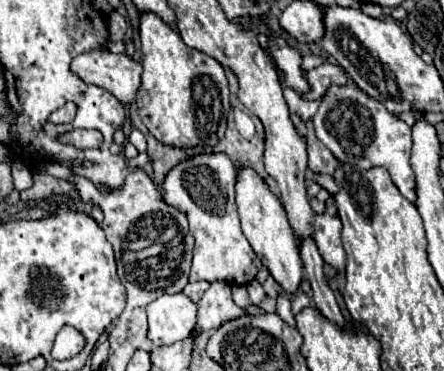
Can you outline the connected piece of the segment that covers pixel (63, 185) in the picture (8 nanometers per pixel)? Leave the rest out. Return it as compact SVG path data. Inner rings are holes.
M35 173L33 179L35 179L33 187L27 189L27 191L21 191L23 201L35 203L37 199L47 199L49 195L63 195L63 193L71 195L73 199L79 199L77 189L67 181L61 181L61 179L55 179L55 177L49 177L49 175L39 175L39 173Z

